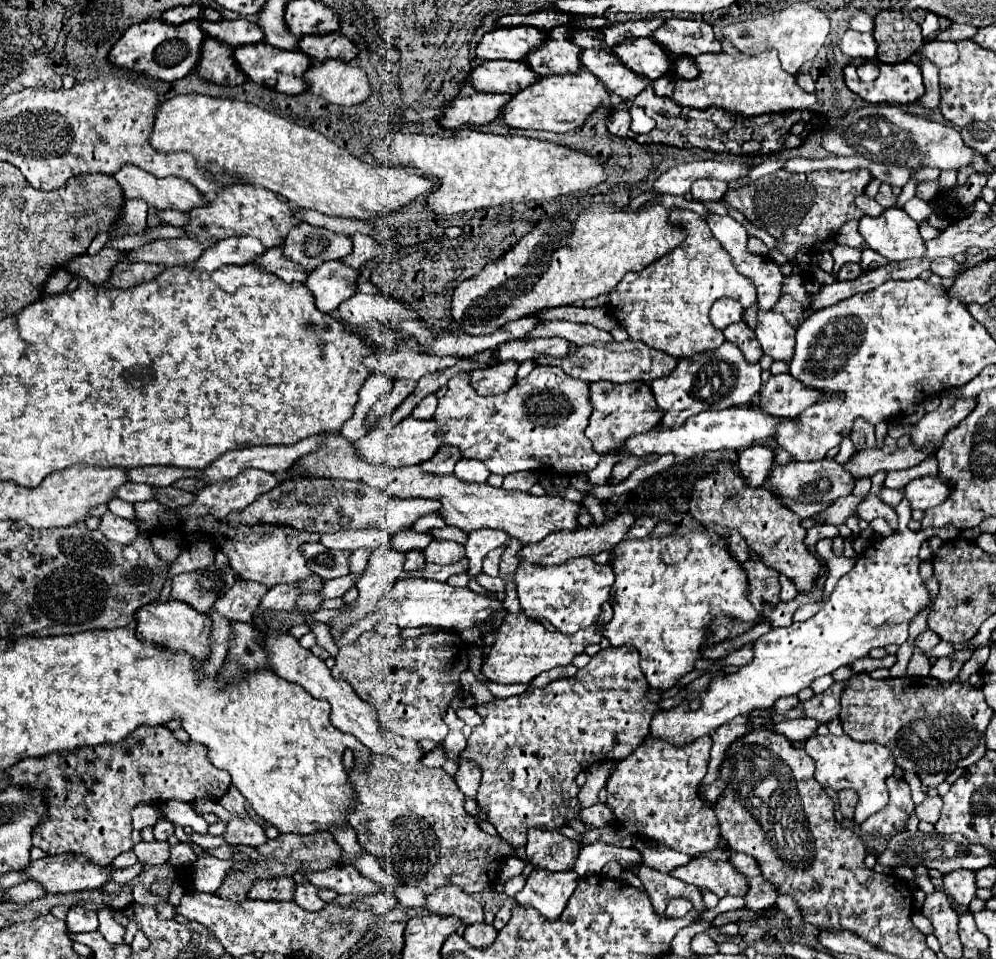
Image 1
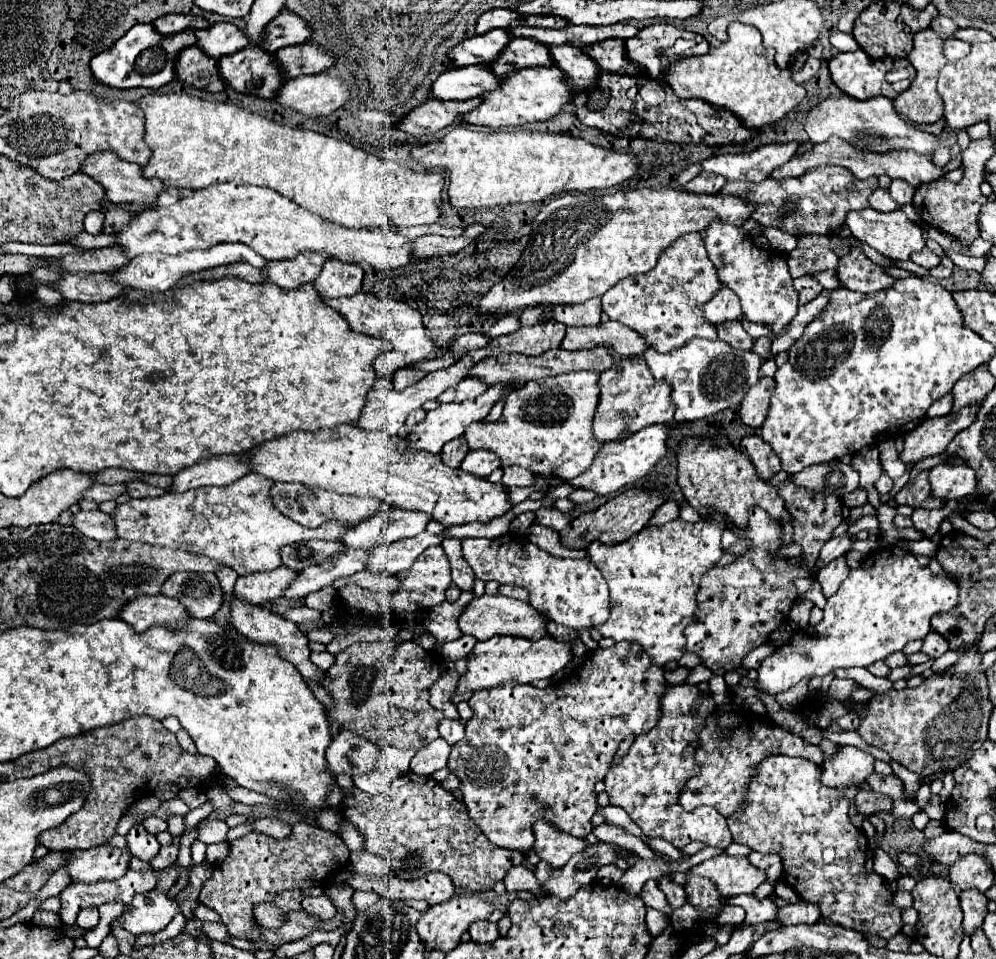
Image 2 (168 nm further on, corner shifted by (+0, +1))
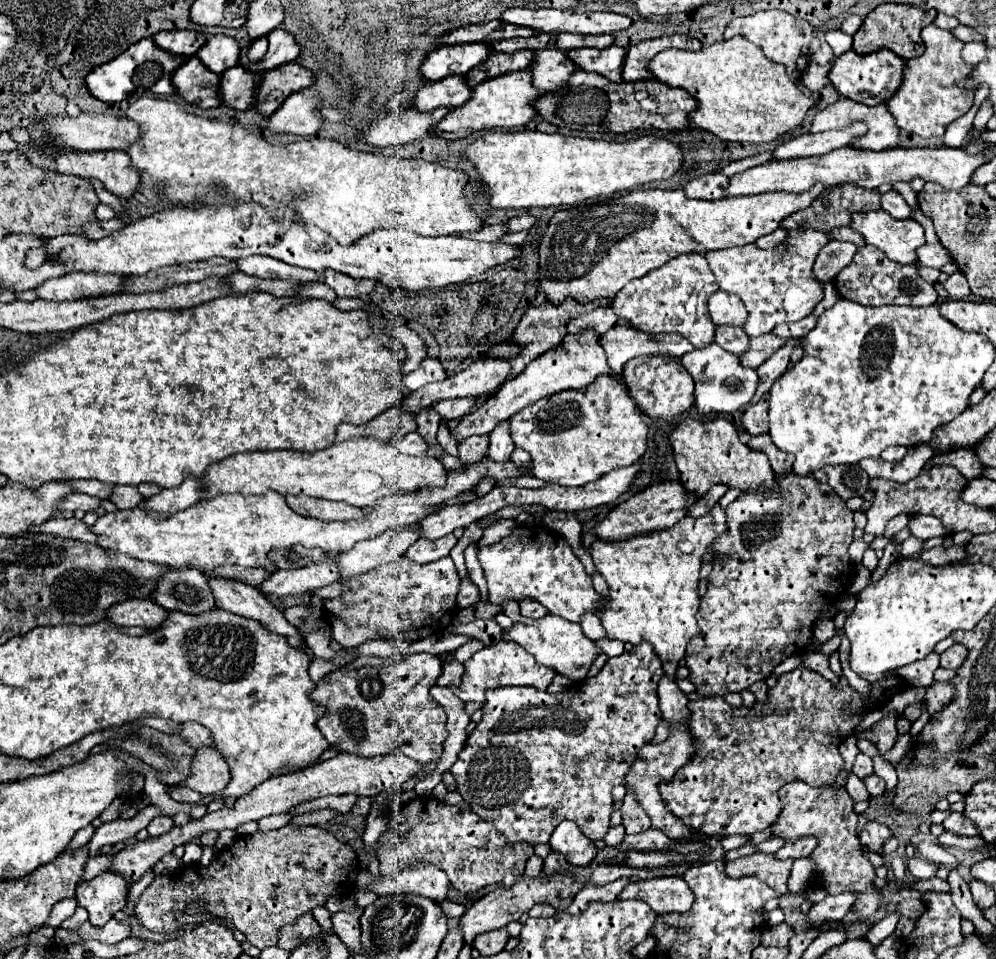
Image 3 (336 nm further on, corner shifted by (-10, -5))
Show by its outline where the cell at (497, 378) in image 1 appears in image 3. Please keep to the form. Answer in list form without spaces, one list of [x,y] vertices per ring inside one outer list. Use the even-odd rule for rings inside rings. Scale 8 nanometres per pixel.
[[[468,396],[468,398],[456,398],[456,400],[442,400],[442,402],[436,402],[434,404],[434,410],[446,418],[446,420],[454,420],[454,418],[460,418],[464,414],[468,414],[474,404],[476,404],[478,398],[474,396]]]

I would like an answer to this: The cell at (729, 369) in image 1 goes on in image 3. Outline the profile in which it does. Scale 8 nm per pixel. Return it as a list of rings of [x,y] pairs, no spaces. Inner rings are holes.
[[[710,344],[702,350],[692,350],[680,358],[682,366],[692,376],[696,390],[694,390],[694,408],[698,414],[732,414],[740,408],[748,406],[754,398],[756,386],[758,386],[758,372],[754,368],[746,368],[740,364],[738,356],[732,356],[732,352],[720,348],[718,344]]]

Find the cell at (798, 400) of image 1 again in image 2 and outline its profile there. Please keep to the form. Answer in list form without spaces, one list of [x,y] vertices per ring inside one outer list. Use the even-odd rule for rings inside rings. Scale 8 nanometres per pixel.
[[[762,376],[758,380],[758,386],[752,386],[746,394],[746,398],[740,404],[740,420],[750,426],[750,428],[760,428],[764,418],[766,418],[766,410],[770,404],[770,394],[774,390],[774,380]]]

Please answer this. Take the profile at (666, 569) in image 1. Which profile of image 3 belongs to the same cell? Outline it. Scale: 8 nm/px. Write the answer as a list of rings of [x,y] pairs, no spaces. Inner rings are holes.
[[[716,504],[706,516],[682,518],[672,528],[666,528],[666,530],[660,530],[660,532],[650,532],[650,534],[636,536],[636,538],[622,540],[622,542],[596,540],[590,546],[592,560],[594,560],[596,570],[606,578],[608,588],[610,588],[610,598],[612,598],[612,608],[608,608],[608,612],[604,612],[604,616],[600,616],[602,624],[606,628],[606,636],[610,640],[630,642],[634,646],[640,644],[640,642],[648,642],[648,644],[654,646],[654,650],[656,650],[656,654],[660,656],[662,662],[682,660],[688,642],[700,633],[694,616],[696,616],[698,604],[700,604],[698,582],[700,582],[702,560],[704,560],[706,554],[712,552],[714,540],[724,530],[726,530],[726,514]]]

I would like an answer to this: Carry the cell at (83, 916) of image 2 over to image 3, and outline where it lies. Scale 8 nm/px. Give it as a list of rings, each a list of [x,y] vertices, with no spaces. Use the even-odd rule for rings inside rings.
[[[104,872],[90,882],[80,882],[76,900],[90,914],[90,924],[102,928],[118,910],[126,906],[128,884],[122,876]]]

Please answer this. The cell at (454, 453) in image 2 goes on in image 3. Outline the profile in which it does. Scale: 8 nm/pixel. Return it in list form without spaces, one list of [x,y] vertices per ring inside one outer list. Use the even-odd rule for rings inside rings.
[[[470,436],[464,444],[458,444],[458,458],[464,464],[474,464],[482,460],[488,452],[488,436]]]

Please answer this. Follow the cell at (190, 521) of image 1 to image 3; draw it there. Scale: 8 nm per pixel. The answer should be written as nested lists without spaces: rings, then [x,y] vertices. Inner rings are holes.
[[[480,460],[476,464],[466,466],[462,472],[450,472],[448,474],[448,484],[444,488],[428,488],[428,492],[410,492],[410,494],[400,494],[400,496],[386,496],[384,500],[380,500],[380,504],[376,508],[368,508],[368,516],[364,516],[364,520],[346,520],[346,522],[320,522],[316,518],[304,518],[300,514],[296,514],[284,500],[282,494],[276,494],[274,490],[262,494],[262,496],[250,496],[250,494],[220,494],[214,496],[210,500],[200,500],[198,504],[180,510],[176,514],[164,514],[164,512],[154,512],[154,510],[142,510],[142,508],[134,508],[134,510],[116,510],[110,512],[102,518],[96,520],[96,524],[92,526],[94,534],[98,536],[98,544],[106,550],[118,550],[124,554],[130,554],[134,558],[140,560],[150,560],[150,562],[158,562],[158,564],[168,564],[172,568],[200,568],[200,570],[208,570],[214,566],[222,566],[222,564],[240,564],[246,568],[262,568],[266,572],[276,572],[278,566],[272,564],[272,560],[268,560],[268,552],[274,548],[290,548],[294,545],[302,545],[306,548],[322,548],[325,552],[338,553],[346,552],[360,540],[368,540],[374,536],[380,536],[382,532],[390,530],[390,528],[402,528],[408,524],[414,524],[416,520],[420,520],[420,516],[428,516],[428,512],[424,512],[424,504],[440,504],[440,500],[452,500],[452,496],[458,496],[460,492],[466,492],[468,488],[476,488],[476,484],[480,482],[482,476],[490,474],[494,480],[502,480],[502,478],[512,478],[512,476],[522,476],[528,474],[524,470],[518,470],[516,464],[508,462],[508,464],[496,464],[492,460]]]

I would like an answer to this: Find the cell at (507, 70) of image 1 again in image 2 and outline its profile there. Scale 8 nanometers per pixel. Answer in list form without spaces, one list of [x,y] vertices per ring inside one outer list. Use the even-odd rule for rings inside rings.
[[[464,66],[450,68],[440,74],[430,86],[432,96],[438,100],[468,100],[482,96],[488,90],[496,90],[500,78],[490,72],[488,66]]]

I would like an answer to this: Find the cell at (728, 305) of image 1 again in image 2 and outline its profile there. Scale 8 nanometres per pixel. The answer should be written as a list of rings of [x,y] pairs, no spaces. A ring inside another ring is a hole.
[[[722,286],[722,290],[718,290],[706,302],[706,306],[702,306],[702,314],[712,324],[720,324],[720,322],[726,322],[726,320],[736,320],[740,316],[738,296],[730,288]]]

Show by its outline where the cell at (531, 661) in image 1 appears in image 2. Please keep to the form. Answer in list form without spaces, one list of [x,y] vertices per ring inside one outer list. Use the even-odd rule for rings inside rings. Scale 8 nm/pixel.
[[[494,636],[486,642],[476,642],[468,656],[468,670],[460,676],[460,682],[456,686],[458,694],[474,692],[480,688],[494,688],[506,680],[516,680],[520,684],[530,684],[540,678],[552,678],[556,672],[560,672],[566,662],[572,658],[570,644],[558,642],[552,636],[544,636],[536,642],[530,642],[526,638],[514,638],[514,636]]]

